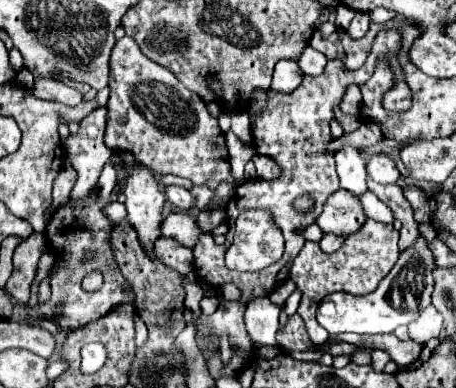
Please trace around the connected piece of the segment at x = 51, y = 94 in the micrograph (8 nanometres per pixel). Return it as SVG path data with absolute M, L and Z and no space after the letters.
M39 79L39 81L35 81L31 91L33 91L33 95L37 95L41 99L59 101L59 103L65 103L69 107L75 107L83 101L83 95L77 89L67 87L65 83L56 79Z

